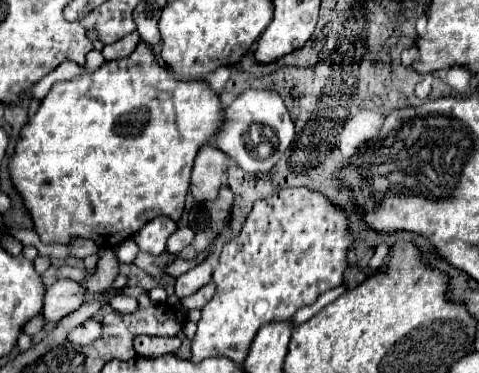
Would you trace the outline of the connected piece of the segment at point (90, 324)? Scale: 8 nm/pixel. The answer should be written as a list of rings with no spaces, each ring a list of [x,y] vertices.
[[[89,318],[85,324],[77,326],[71,334],[69,334],[69,340],[73,344],[79,344],[79,346],[89,346],[93,344],[95,340],[101,338],[101,322],[97,322],[95,318]]]

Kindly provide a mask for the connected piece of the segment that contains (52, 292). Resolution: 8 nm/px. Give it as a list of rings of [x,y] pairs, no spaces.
[[[57,280],[57,284],[49,286],[43,300],[43,316],[47,322],[59,322],[67,314],[75,312],[85,298],[87,290],[75,280]]]

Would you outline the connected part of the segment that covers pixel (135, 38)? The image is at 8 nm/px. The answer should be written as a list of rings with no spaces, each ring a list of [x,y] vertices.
[[[135,30],[131,34],[127,34],[125,38],[121,38],[119,42],[105,46],[103,48],[103,56],[105,56],[105,60],[121,60],[121,58],[127,58],[135,50],[137,42],[139,42],[139,32]]]

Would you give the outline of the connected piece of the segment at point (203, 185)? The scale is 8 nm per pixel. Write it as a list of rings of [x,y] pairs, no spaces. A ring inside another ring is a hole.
[[[211,144],[203,146],[195,158],[195,166],[191,172],[191,194],[199,202],[215,200],[225,176],[225,160],[227,156],[213,148]]]

